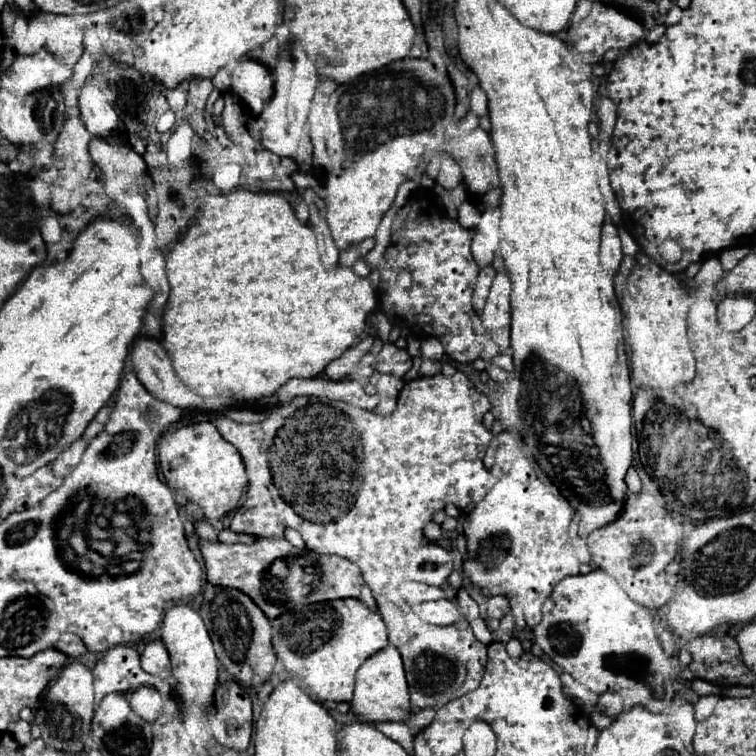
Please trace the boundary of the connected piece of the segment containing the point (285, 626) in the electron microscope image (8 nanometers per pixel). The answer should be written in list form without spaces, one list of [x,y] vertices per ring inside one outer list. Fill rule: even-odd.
[[[346,597],[310,603],[282,613],[272,621],[272,643],[284,667],[300,677],[318,701],[350,701],[358,667],[388,645],[388,629],[378,611],[360,599]]]

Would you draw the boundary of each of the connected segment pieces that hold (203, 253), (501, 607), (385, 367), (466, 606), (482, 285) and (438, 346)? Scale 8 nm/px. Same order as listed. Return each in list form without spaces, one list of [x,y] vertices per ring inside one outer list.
[[[232,189],[226,193],[210,195],[204,199],[200,211],[198,211],[198,225],[192,225],[184,239],[172,245],[172,251],[168,255],[168,282],[170,285],[170,297],[166,304],[166,321],[164,321],[164,343],[172,363],[174,373],[198,395],[202,397],[230,397],[234,401],[252,403],[254,399],[262,399],[266,395],[274,395],[278,387],[282,387],[286,381],[294,377],[312,377],[318,375],[330,361],[338,359],[348,347],[356,345],[364,335],[367,317],[377,308],[376,289],[369,279],[356,275],[350,267],[336,265],[336,267],[324,267],[318,245],[316,245],[316,233],[314,229],[300,221],[294,213],[292,205],[280,195],[278,191],[248,191],[248,189]]]
[[[498,595],[498,597],[490,597],[488,599],[488,617],[496,617],[496,619],[502,619],[508,611],[510,611],[510,605],[508,605],[508,599]]]
[[[390,341],[384,343],[384,347],[380,351],[380,363],[378,363],[380,373],[404,377],[410,371],[410,367],[412,367],[412,357],[406,349],[394,347]]]
[[[460,587],[460,589],[458,589],[456,599],[458,599],[460,611],[462,611],[462,615],[464,615],[466,619],[476,619],[476,617],[478,617],[478,605],[476,605],[476,601],[466,593],[466,589],[464,589],[464,587]]]
[[[492,265],[480,269],[480,277],[478,277],[478,283],[476,283],[476,289],[474,289],[474,309],[478,313],[482,313],[482,309],[486,305],[486,299],[488,299],[494,275],[496,275],[496,271],[494,271]]]
[[[428,337],[424,343],[422,343],[422,357],[428,357],[428,359],[444,359],[444,347],[442,343],[436,339],[436,337]]]

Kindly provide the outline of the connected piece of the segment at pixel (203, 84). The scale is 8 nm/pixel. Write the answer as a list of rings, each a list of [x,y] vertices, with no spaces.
[[[190,79],[190,97],[198,109],[206,109],[206,99],[212,91],[210,79]]]

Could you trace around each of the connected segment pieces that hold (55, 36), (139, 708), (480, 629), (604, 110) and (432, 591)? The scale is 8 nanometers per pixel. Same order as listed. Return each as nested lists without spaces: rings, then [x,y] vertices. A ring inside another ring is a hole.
[[[52,15],[46,29],[46,47],[64,63],[74,65],[84,51],[82,35],[84,27],[78,23],[76,17]]]
[[[148,685],[136,687],[134,693],[130,695],[130,707],[134,707],[134,711],[148,723],[156,721],[162,713],[164,713],[164,697]]]
[[[476,619],[476,621],[470,621],[470,625],[472,625],[474,635],[476,635],[478,641],[482,641],[482,643],[490,643],[490,641],[492,641],[492,629],[488,627],[486,621]]]
[[[604,97],[602,103],[600,103],[600,109],[598,109],[598,123],[602,127],[602,133],[604,137],[612,139],[612,133],[614,133],[614,125],[618,121],[618,111],[616,111],[616,105],[610,97]]]
[[[406,581],[400,585],[400,595],[410,605],[418,605],[418,603],[442,599],[444,591],[440,587],[434,587],[434,585],[426,585],[426,583],[418,583],[418,581]]]

